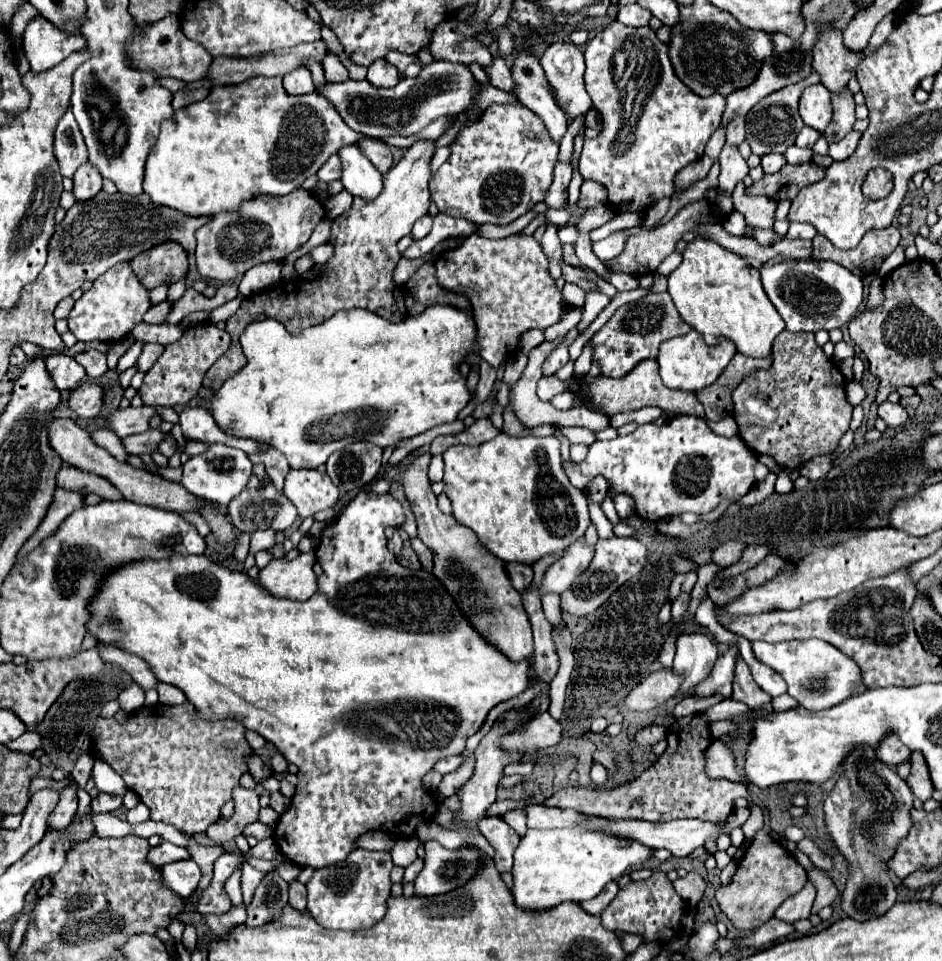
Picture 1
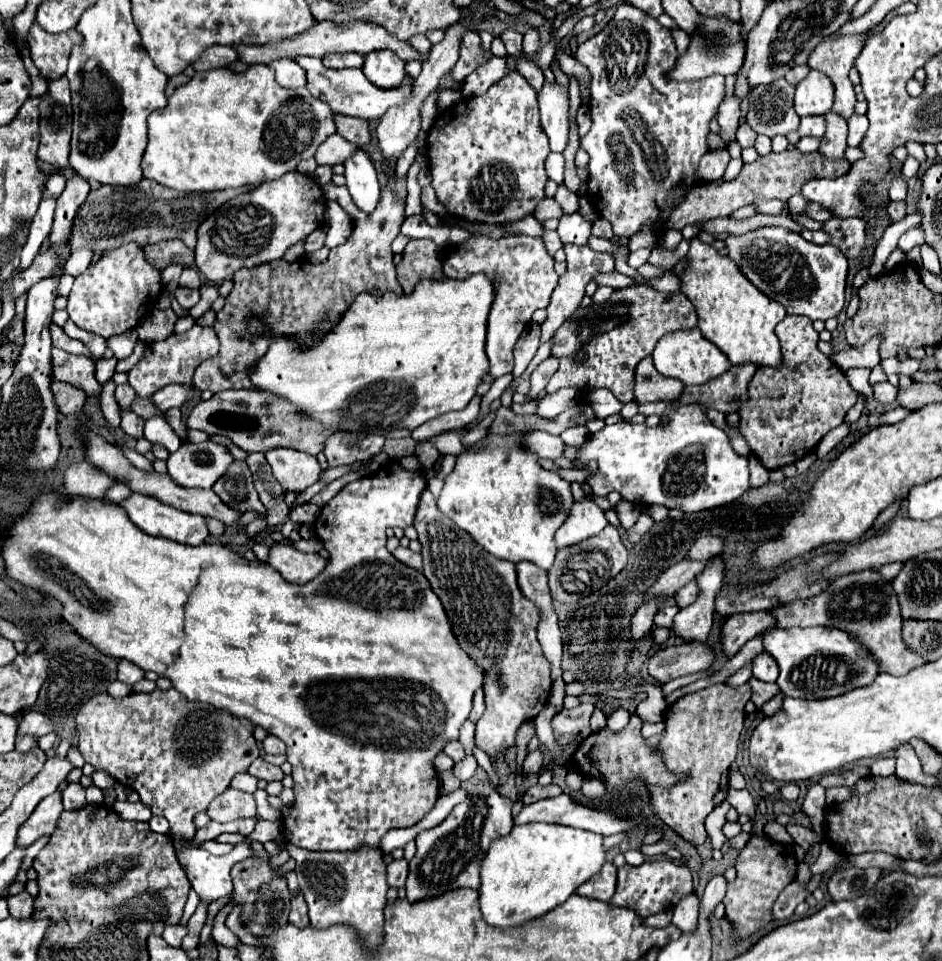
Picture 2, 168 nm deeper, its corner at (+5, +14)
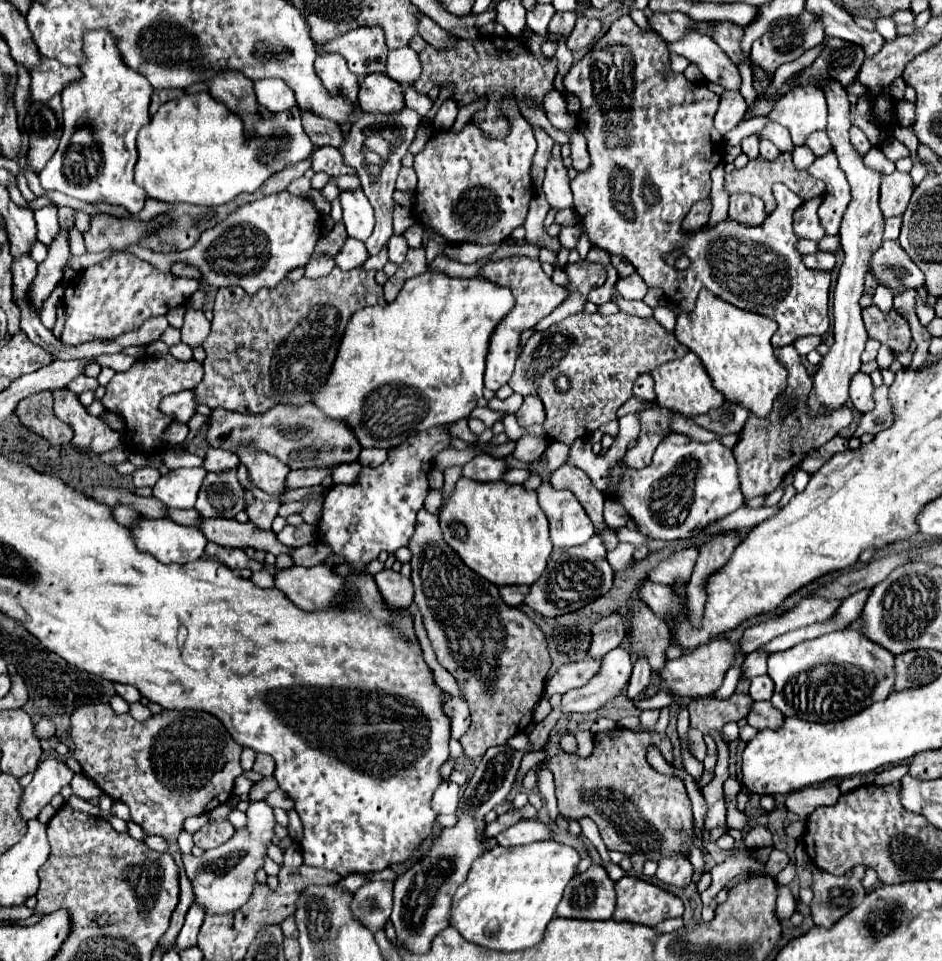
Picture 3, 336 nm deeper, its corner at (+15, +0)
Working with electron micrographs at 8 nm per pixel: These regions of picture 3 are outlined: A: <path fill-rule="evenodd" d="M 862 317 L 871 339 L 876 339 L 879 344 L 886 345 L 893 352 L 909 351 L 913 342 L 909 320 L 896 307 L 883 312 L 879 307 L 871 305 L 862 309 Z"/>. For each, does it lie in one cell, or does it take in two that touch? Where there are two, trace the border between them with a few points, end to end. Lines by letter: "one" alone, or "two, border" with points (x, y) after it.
A: one

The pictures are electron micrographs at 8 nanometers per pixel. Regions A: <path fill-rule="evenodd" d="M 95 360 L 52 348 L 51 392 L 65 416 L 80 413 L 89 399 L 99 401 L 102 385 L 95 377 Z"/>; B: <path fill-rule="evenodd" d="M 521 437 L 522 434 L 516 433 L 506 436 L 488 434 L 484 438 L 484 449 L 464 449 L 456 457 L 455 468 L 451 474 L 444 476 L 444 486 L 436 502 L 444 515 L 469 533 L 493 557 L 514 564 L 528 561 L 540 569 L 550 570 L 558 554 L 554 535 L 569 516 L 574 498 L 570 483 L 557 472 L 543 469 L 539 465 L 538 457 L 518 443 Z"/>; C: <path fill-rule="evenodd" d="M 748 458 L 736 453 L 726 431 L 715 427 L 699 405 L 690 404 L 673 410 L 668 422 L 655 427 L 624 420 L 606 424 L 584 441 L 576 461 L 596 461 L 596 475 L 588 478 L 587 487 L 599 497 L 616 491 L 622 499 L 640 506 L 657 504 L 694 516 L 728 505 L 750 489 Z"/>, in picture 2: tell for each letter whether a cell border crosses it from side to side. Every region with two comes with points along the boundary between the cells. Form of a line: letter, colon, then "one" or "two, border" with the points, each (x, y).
A: two, border (52, 380), (73, 384), (88, 399)
B: one
C: one

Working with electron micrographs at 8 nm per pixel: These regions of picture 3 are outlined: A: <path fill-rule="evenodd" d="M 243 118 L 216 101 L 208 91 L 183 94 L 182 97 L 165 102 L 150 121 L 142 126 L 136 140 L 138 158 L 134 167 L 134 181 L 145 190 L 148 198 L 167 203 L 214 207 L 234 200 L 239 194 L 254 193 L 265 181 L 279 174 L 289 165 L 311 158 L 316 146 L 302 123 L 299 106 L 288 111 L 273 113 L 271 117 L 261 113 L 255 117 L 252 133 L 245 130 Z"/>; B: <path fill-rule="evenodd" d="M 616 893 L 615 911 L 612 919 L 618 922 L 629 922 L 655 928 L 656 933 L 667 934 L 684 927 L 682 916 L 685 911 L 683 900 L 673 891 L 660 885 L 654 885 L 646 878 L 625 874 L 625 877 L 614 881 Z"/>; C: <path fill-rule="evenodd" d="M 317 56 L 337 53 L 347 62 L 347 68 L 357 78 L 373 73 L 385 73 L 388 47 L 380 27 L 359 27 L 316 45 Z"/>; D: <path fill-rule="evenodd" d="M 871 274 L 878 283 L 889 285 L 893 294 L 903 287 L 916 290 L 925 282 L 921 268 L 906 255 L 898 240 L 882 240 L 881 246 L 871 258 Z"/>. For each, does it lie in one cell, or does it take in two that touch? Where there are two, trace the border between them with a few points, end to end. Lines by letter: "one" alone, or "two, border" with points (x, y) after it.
A: one
B: two, border (681, 918), (665, 918), (655, 927)
C: one
D: one

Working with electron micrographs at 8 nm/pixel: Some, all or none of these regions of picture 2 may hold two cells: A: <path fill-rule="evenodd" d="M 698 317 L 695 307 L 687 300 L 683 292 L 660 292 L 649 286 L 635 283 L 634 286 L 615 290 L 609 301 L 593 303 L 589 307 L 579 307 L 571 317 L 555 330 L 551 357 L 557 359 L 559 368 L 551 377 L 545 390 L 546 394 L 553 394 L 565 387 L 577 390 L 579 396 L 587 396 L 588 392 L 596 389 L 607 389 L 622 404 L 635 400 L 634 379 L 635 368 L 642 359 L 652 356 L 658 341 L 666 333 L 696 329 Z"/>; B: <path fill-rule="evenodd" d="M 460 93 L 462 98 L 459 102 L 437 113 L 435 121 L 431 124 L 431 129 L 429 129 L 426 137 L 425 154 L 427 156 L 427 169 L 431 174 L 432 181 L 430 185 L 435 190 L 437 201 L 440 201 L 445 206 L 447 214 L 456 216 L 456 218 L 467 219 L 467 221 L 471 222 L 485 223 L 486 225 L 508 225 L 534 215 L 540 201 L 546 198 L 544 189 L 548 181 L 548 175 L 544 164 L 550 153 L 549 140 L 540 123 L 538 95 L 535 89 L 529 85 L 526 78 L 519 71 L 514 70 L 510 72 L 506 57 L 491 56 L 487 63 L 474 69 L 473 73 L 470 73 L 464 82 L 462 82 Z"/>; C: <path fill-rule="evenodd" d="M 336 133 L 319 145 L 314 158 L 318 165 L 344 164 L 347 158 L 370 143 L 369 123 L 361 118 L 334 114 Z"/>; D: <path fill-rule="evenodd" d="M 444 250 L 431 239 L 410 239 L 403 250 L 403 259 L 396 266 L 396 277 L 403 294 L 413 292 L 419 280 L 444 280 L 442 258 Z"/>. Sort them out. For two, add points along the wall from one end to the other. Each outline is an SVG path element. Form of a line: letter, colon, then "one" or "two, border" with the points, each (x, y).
A: one
B: two, border (509, 72), (480, 94), (464, 96), (462, 98)
C: two, border (336, 133), (338, 132), (360, 147)
D: one

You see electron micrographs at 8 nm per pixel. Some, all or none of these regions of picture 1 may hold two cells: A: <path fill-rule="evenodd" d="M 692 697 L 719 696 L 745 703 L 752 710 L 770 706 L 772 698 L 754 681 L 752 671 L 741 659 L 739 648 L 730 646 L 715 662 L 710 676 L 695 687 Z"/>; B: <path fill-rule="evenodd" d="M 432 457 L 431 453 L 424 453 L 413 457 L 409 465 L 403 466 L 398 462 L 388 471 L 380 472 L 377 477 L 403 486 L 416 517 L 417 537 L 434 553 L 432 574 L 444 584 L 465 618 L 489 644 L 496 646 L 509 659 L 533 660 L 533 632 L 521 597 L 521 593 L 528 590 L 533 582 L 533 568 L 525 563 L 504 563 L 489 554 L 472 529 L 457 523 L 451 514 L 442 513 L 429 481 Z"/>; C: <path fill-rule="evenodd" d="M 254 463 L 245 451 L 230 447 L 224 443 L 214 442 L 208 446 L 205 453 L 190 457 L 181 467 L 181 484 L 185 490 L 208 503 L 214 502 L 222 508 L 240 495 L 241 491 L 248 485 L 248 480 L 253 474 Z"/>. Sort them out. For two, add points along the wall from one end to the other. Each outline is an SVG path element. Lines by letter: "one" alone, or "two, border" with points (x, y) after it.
A: two, border (738, 653), (735, 656), (731, 698)
B: two, border (504, 563), (504, 569), (510, 583), (520, 593)
C: one

